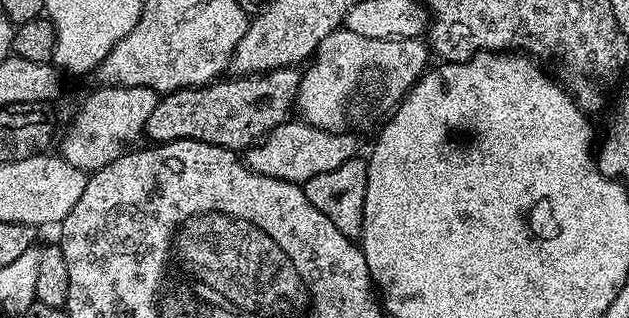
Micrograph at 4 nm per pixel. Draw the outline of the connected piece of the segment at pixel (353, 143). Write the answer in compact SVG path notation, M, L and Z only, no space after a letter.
M288 121L246 148L245 162L249 170L259 175L302 185L317 173L329 173L329 169L356 158L360 154L357 136L349 131L326 131L302 121Z

